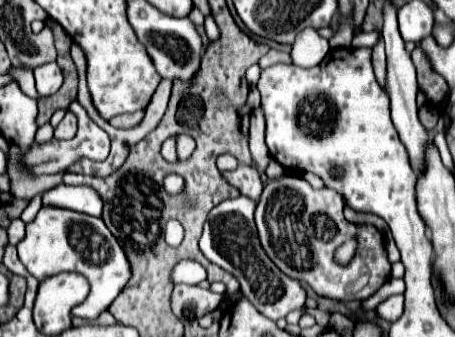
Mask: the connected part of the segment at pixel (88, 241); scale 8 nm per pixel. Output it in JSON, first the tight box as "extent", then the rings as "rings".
{"extent":[17,208,131,320],"rings":[[[41,208],[37,218],[27,224],[27,236],[17,244],[17,250],[23,266],[37,280],[45,280],[47,274],[59,272],[77,272],[89,280],[91,292],[87,300],[73,308],[73,316],[79,316],[83,320],[95,320],[101,312],[105,312],[131,278],[129,260],[103,220],[63,208]]]}

